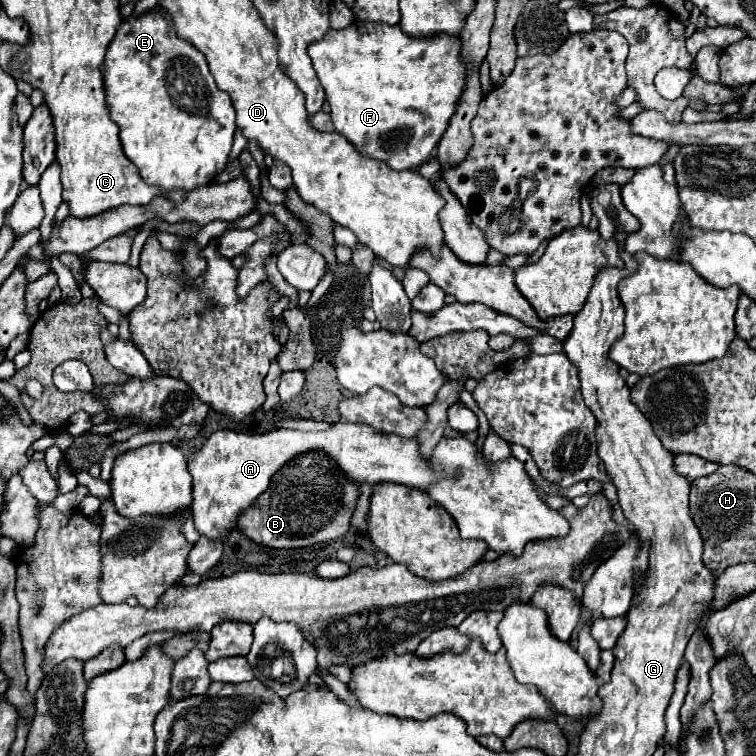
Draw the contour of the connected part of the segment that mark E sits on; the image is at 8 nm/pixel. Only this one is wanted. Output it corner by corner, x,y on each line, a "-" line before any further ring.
154,8
142,16
130,16
126,18
114,40
110,42
108,46
108,52
104,56
104,64
102,64
102,76
104,76
104,90
106,90
106,104
108,104
108,110
110,110
110,118
118,124
120,128
120,142
122,142
122,150
126,154
126,158
138,168
140,176
148,182
148,184
154,184
154,186
160,186
162,190
170,192
170,190
194,190
194,188
200,188
200,186
208,186
214,176
218,176
226,164
228,164
228,154
232,150
232,136
234,136
234,130
236,130
236,124
234,124
234,118
236,118
236,112
234,112
234,106
230,102
230,96
226,96
222,90
216,88
214,84
214,78
208,70
208,64
204,60
204,54
198,52
190,42
186,40
180,40
174,32
174,24
172,24
172,18
162,10
162,8

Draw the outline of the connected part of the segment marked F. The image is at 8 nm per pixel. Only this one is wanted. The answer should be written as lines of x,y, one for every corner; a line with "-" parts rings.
354,20
350,24
350,28
342,28
342,30
328,30
326,36
322,36
322,40
316,40
314,44
310,44
308,48
308,54
314,62
314,70
326,90
326,100
332,108
330,116
332,116
332,122
334,122
334,128
338,134
342,134
358,152
362,152
362,156
370,156
374,160
384,160
384,164
388,164
390,168
394,170
416,170
420,168
424,162
428,162
432,158
432,152
434,148
438,146
444,130
448,128
448,122
450,122
450,116
456,112
456,106
458,106
458,98
462,94
462,88
464,88
464,78
466,78
466,64
462,62
460,58
460,40
454,38
454,36
446,36
446,34
440,34
440,36
432,36
432,38
412,38
412,36
406,36
400,26
390,26
390,24
378,24
378,22
358,22

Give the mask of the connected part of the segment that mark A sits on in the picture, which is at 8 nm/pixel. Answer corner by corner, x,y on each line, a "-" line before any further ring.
336,422
324,432
298,432
298,430
272,430
268,434
244,434
244,432
234,432
234,430
220,430
214,432
206,444
196,450
188,458
188,470
194,478
194,488
192,488
192,516
194,516
194,526
202,536
208,536
212,540
226,540
230,532
236,526
238,514
254,504
254,500
268,488
268,482
272,476
282,468
282,464
290,462
298,454
306,452
326,452
338,468
342,468
342,474
348,480
354,480
358,484
380,484
380,482
394,482
394,484
404,484
404,486
420,486
424,490
428,484
434,482
434,474
430,470
430,460
424,460
418,452
418,444
414,438
404,438
404,436
394,436
386,432
378,432
370,428
368,424
350,424
350,422

